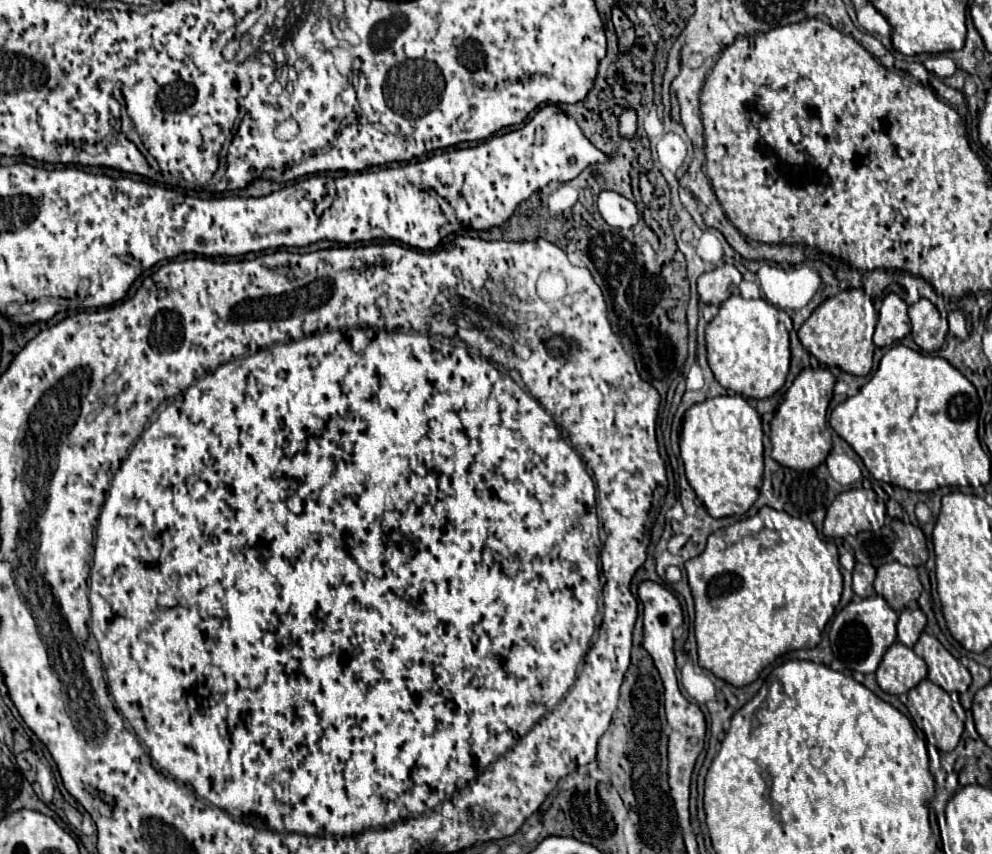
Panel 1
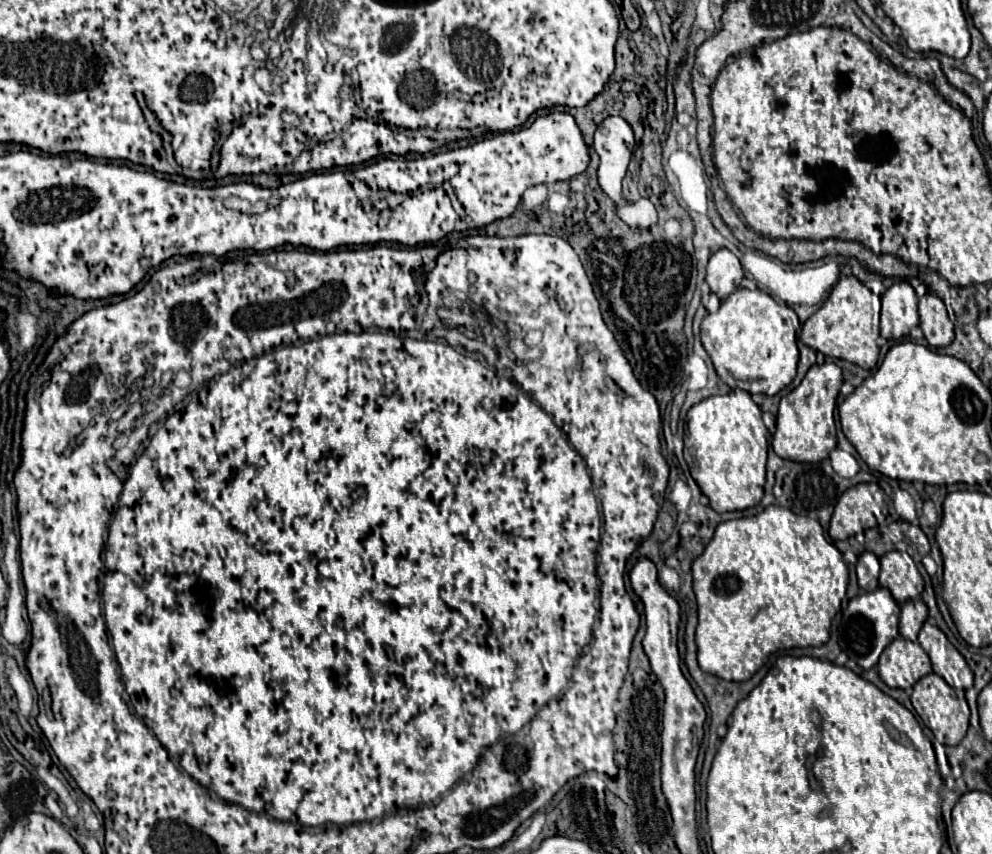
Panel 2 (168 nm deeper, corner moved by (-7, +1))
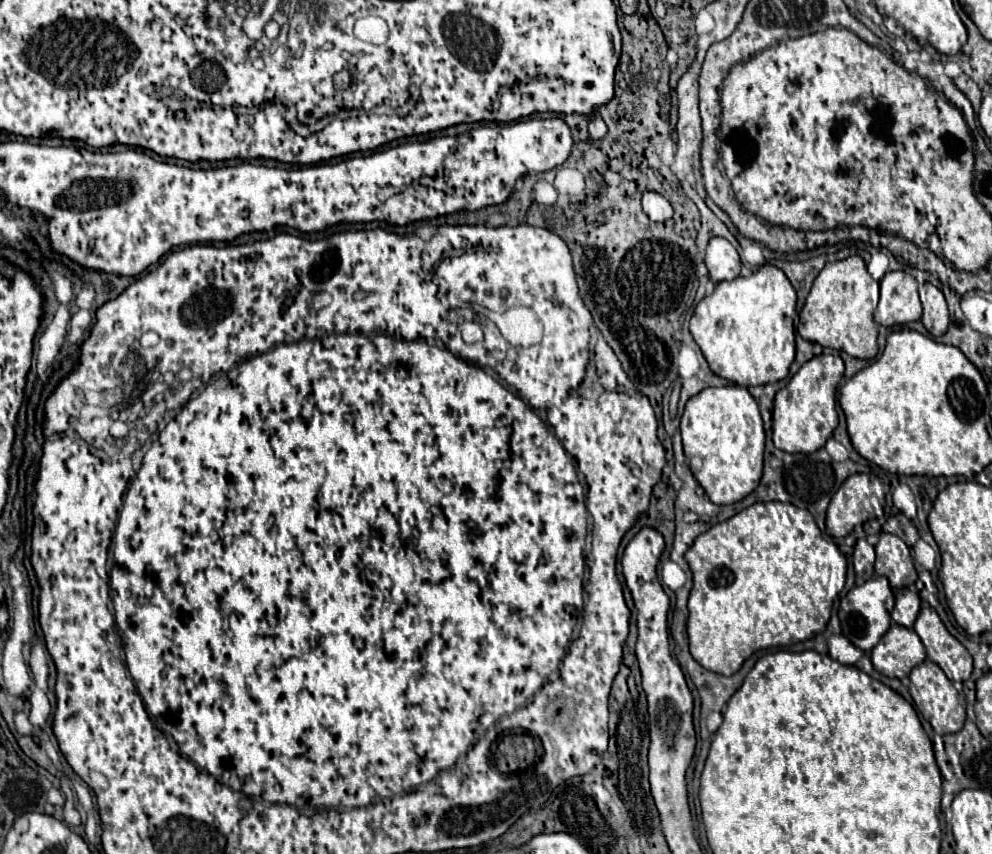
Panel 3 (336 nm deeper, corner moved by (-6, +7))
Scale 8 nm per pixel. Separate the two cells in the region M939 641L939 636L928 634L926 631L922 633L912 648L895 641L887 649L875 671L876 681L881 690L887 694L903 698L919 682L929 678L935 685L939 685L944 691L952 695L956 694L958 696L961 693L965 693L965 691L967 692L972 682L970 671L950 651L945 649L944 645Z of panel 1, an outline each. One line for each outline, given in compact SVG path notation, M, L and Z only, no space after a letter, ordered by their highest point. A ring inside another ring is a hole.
M922 633L919 640L912 647L925 663L928 678L950 694L965 693L972 682L972 676L967 666L963 665L954 655L939 642L940 637Z
M895 641L883 655L875 675L881 690L903 698L910 689L928 678L928 669L925 661L913 652L913 648Z

